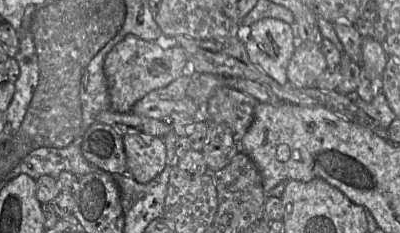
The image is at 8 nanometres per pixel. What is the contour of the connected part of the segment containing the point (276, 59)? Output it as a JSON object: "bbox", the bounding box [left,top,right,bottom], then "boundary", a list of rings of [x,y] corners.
{"bbox":[245,18,298,85],"boundary":[[[264,18],[252,24],[246,31],[245,46],[253,64],[277,81],[280,85],[288,82],[287,67],[298,43],[293,25],[275,18]]]}

